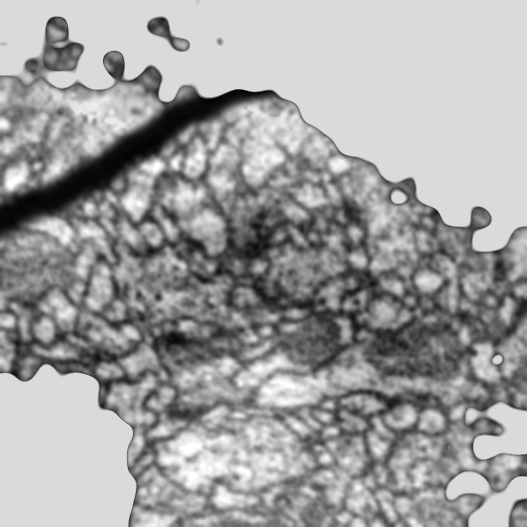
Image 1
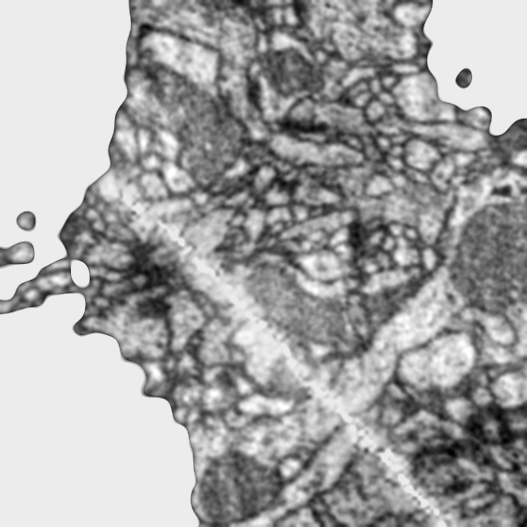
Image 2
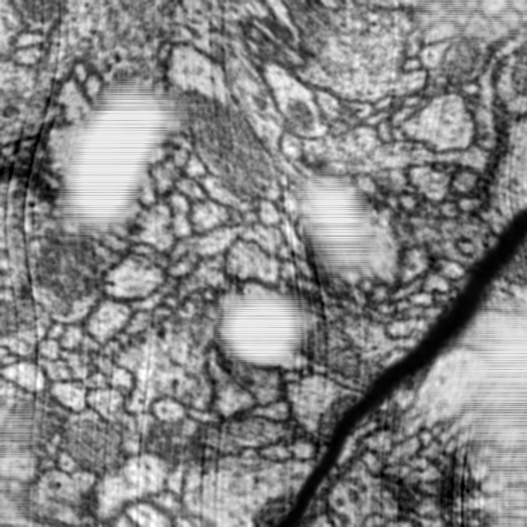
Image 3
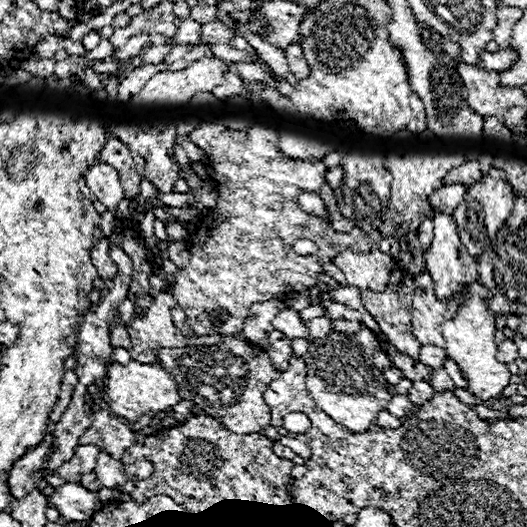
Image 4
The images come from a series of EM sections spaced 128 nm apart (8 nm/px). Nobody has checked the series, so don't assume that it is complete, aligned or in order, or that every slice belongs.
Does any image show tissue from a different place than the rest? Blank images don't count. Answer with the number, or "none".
none

